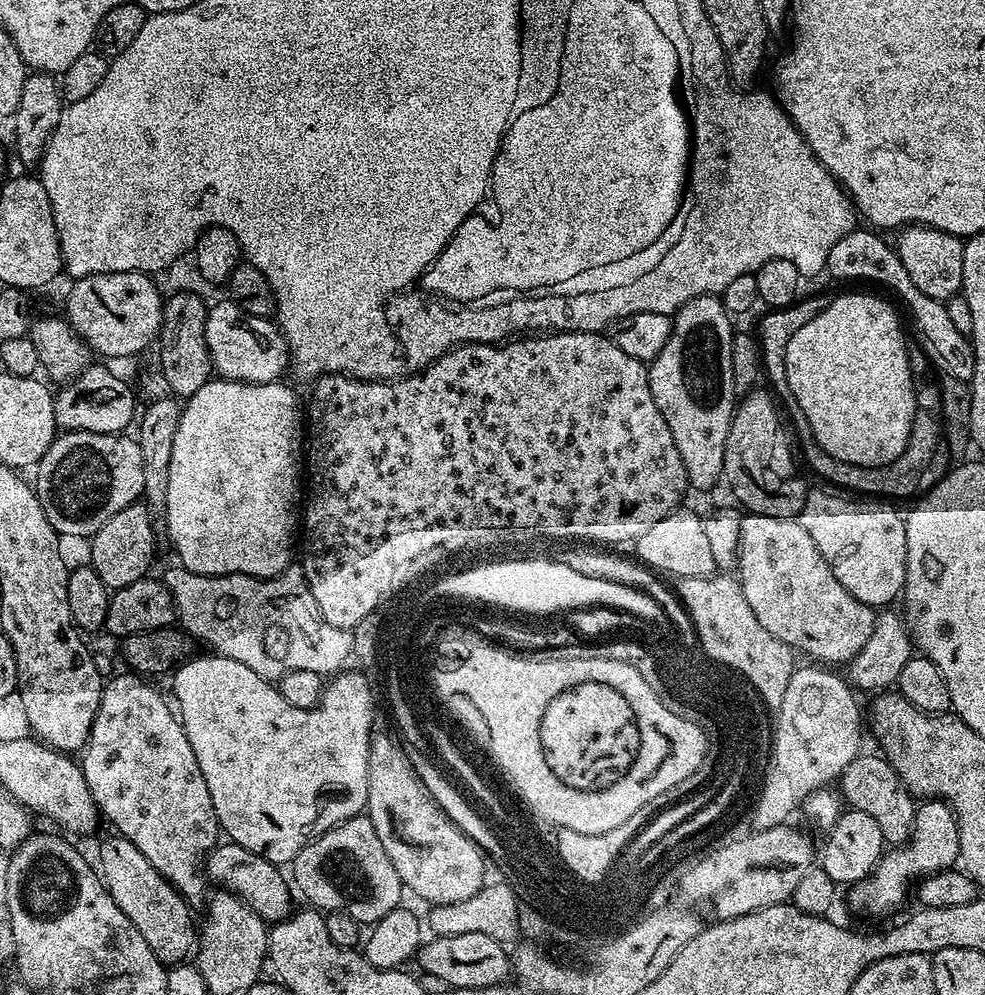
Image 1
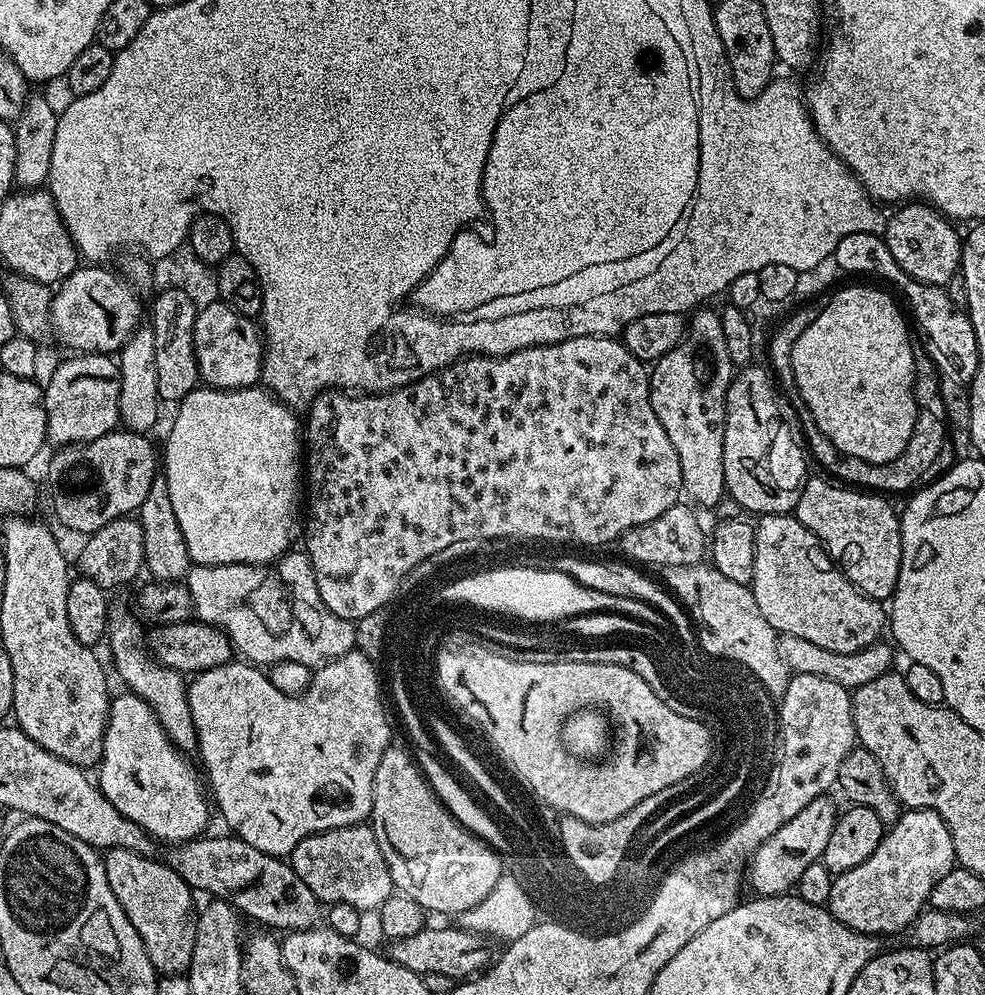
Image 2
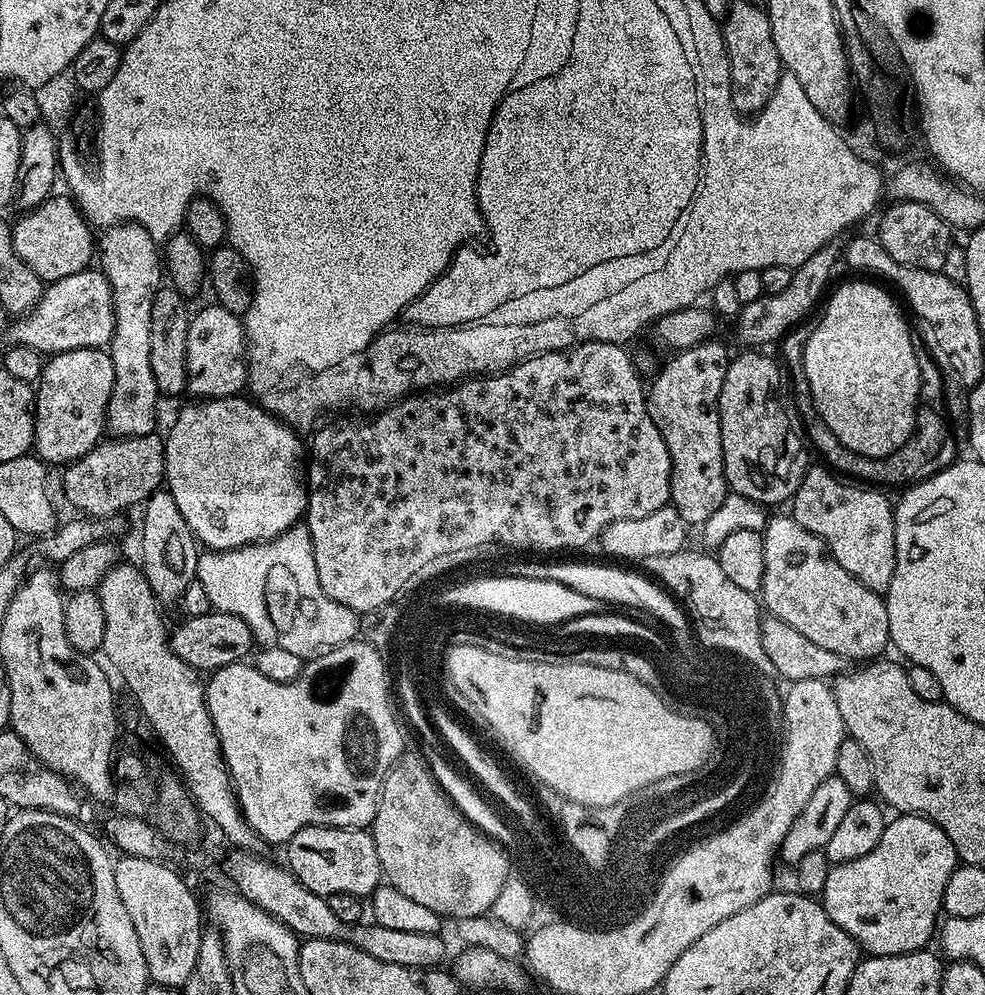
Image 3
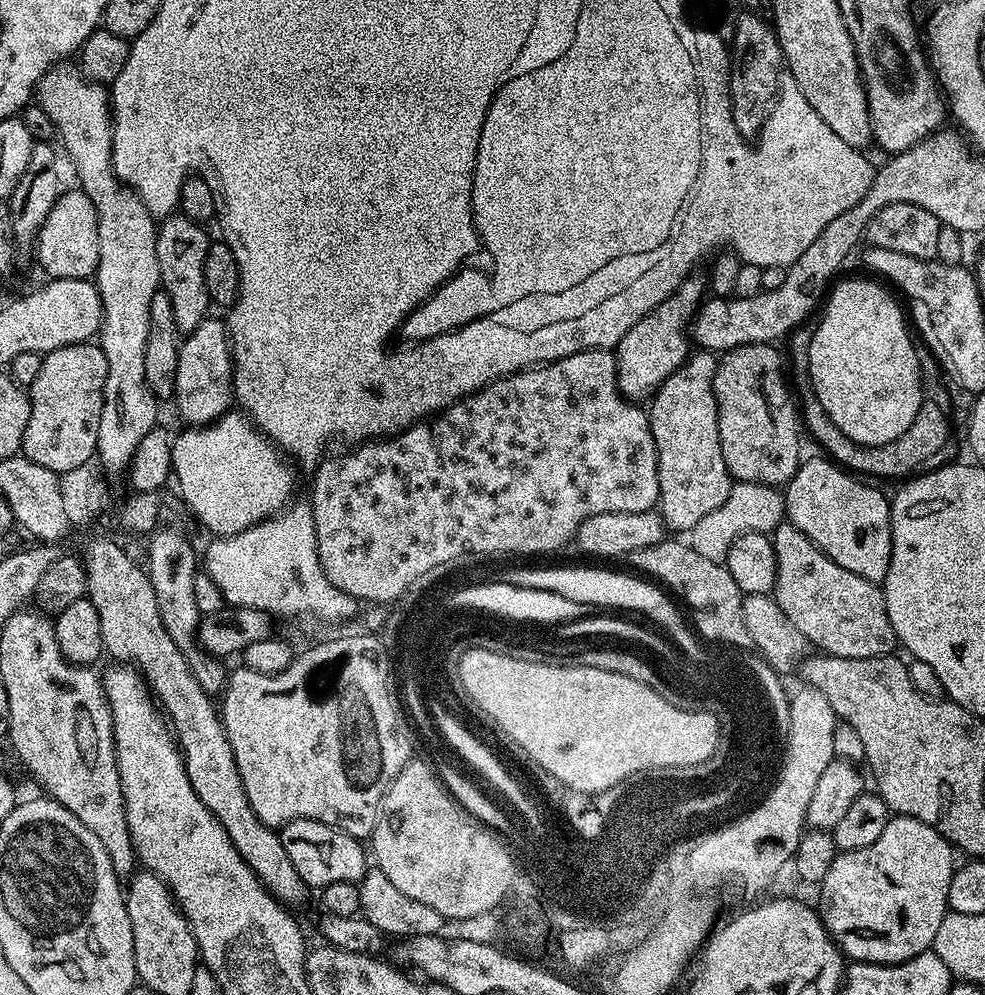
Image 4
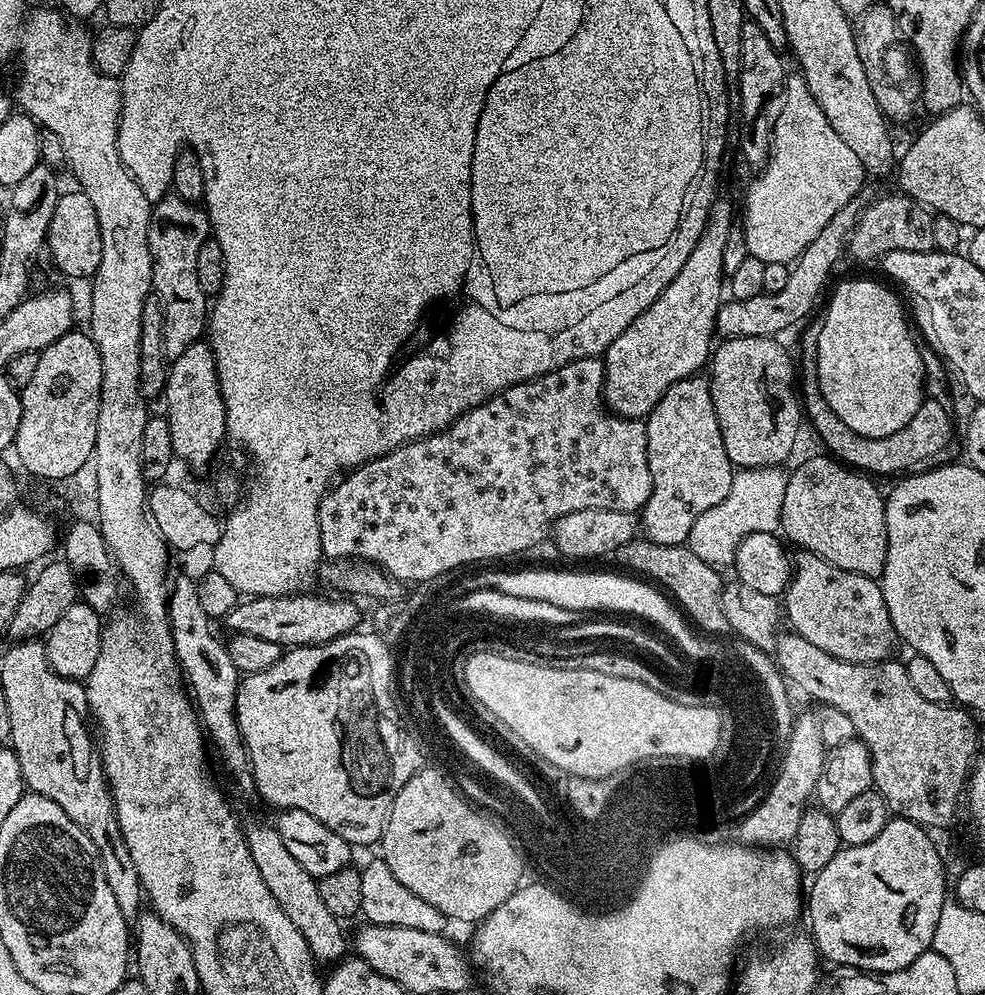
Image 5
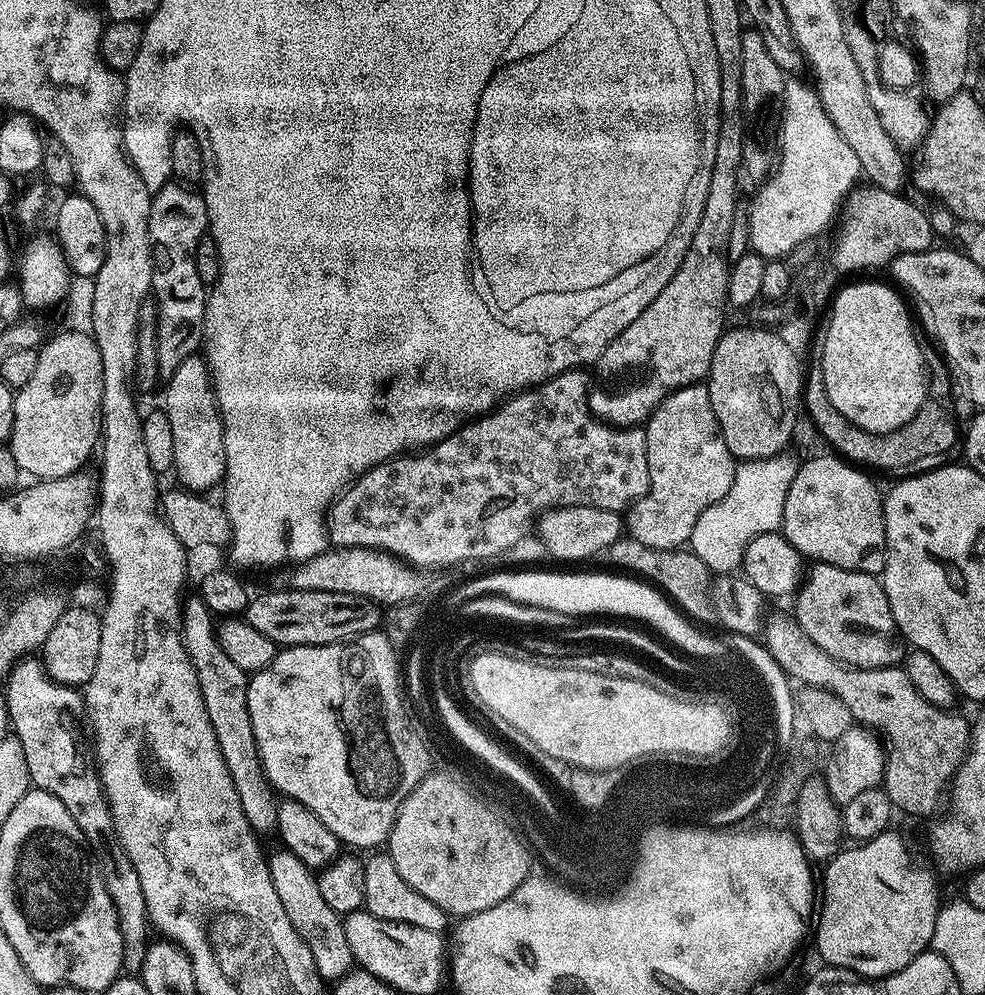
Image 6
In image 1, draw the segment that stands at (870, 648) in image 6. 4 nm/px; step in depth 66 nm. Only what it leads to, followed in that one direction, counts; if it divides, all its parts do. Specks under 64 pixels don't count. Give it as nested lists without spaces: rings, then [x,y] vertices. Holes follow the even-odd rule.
[[[745,515],[740,539],[738,579],[742,594],[746,594],[746,602],[750,602],[750,610],[754,610],[758,622],[762,622],[762,626],[766,626],[774,638],[790,645],[794,650],[800,651],[801,648],[821,665],[847,665],[862,650],[862,646],[866,646],[866,638],[874,634],[877,613],[873,605],[858,602],[858,598],[850,594],[850,590],[842,586],[838,578],[834,578],[832,565],[826,562],[822,550],[814,546],[814,538],[810,538],[806,526],[802,526],[799,519]]]

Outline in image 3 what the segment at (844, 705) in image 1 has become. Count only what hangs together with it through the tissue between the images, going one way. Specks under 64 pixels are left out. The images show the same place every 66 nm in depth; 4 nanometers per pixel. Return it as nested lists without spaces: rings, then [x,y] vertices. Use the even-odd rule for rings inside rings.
[[[794,680],[787,685],[787,688],[788,693],[784,692],[782,696],[782,731],[785,734],[782,770],[767,781],[768,789],[765,790],[764,797],[741,820],[734,821],[729,828],[724,828],[713,836],[705,835],[695,841],[699,848],[704,846],[710,866],[718,872],[722,870],[722,880],[714,880],[714,884],[718,882],[720,888],[724,888],[722,892],[726,892],[728,888],[734,892],[728,896],[730,906],[724,908],[724,910],[730,910],[730,914],[738,914],[738,910],[746,910],[746,906],[758,902],[773,891],[772,863],[777,863],[780,845],[784,843],[790,826],[794,826],[794,818],[802,814],[802,806],[810,802],[810,794],[814,794],[814,790],[818,790],[818,786],[822,786],[822,782],[830,779],[835,773],[838,746],[842,746],[842,742],[846,739],[842,713],[838,710],[838,702],[832,693],[831,683],[822,680]]]

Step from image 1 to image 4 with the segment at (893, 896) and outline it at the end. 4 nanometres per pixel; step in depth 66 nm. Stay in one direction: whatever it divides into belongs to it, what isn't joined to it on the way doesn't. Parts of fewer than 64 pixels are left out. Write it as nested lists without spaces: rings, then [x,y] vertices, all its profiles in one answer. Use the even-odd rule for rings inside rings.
[[[893,815],[886,830],[871,846],[840,852],[830,862],[826,878],[818,886],[820,921],[849,961],[862,964],[901,964],[929,951],[948,911],[948,895],[954,871],[953,845],[938,830],[918,822],[918,818]]]

